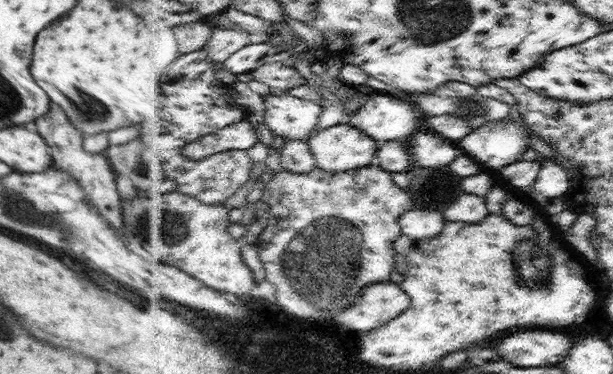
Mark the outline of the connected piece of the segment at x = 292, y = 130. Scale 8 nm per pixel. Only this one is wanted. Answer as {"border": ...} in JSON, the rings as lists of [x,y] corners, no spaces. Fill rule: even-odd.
{"border":[[[287,92],[280,95],[272,93],[265,100],[265,122],[274,137],[291,141],[309,141],[325,109],[320,100],[305,100]]]}

